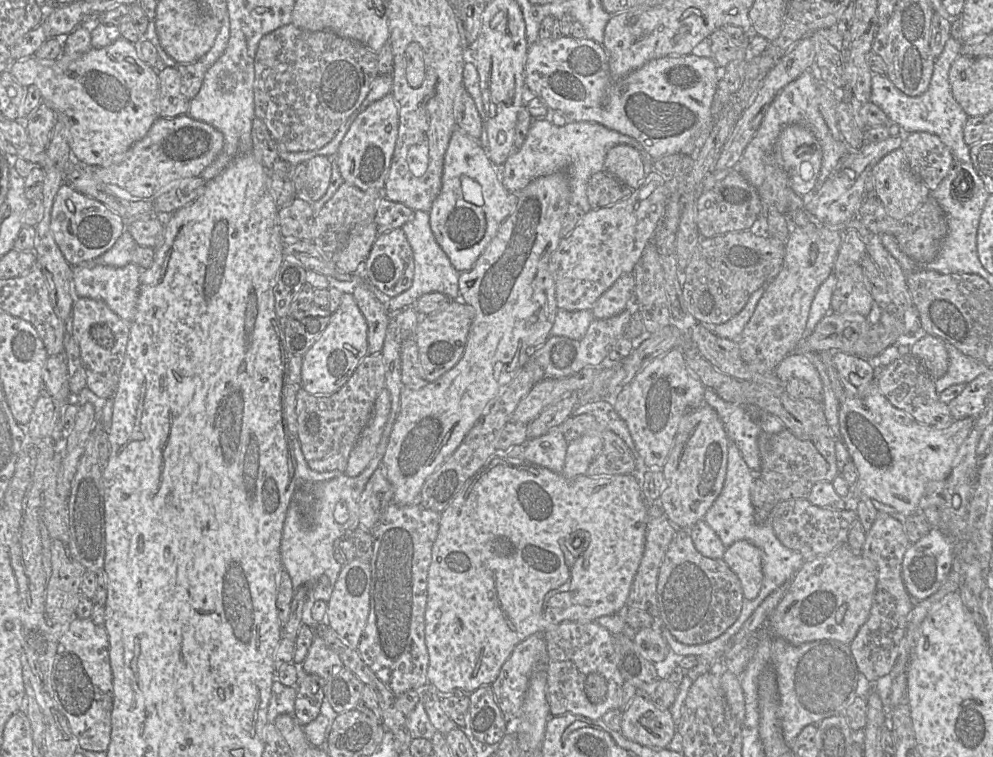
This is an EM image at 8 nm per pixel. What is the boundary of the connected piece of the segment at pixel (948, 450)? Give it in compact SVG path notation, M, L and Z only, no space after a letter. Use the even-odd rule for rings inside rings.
M877 380L872 383L870 393L865 397L847 397L847 392L846 392L845 400L843 402L840 402L839 404L839 425L840 425L840 433L841 433L840 438L845 443L851 456L850 460L853 461L858 471L857 482L853 486L850 486L850 491L849 491L850 497L852 499L868 499L868 498L878 499L881 502L893 507L898 512L898 514L902 517L906 517L915 512L918 512L920 499L925 494L927 487L933 482L944 481L950 475L954 457L959 447L963 443L963 441L969 435L974 424L975 424L975 419L972 417L954 420L952 424L946 428L937 428L932 425L920 423L905 411L900 410L895 406L893 406L890 403L890 401L880 391Z

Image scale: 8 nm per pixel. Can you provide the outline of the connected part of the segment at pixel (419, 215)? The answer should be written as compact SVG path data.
M417 210L401 229L411 246L414 258L414 275L411 287L403 293L389 297L380 292L376 287L369 287L388 308L390 314L395 314L407 307L414 307L415 302L421 296L440 292L449 296L453 300L460 299L459 292L459 275L460 272L451 264L448 256L437 243L429 223L429 214L427 212Z

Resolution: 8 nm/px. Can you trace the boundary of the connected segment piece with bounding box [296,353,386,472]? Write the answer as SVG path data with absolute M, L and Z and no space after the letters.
M369 353L351 378L331 395L313 395L302 387L299 388L296 399L298 438L312 470L345 471L350 453L369 423L375 402L384 388L386 377L382 353Z

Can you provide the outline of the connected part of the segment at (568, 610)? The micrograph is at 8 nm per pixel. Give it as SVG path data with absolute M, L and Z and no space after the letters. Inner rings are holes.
M497 455L490 457L441 513L439 533L433 546L429 568L425 614L425 637L429 654L427 684L436 687L441 694L471 694L483 685L492 684L514 648L533 633L544 633L562 621L593 622L602 616L617 614L628 608L626 602L644 552L647 521L648 502L634 474L567 478L562 473L555 473L525 459Z

